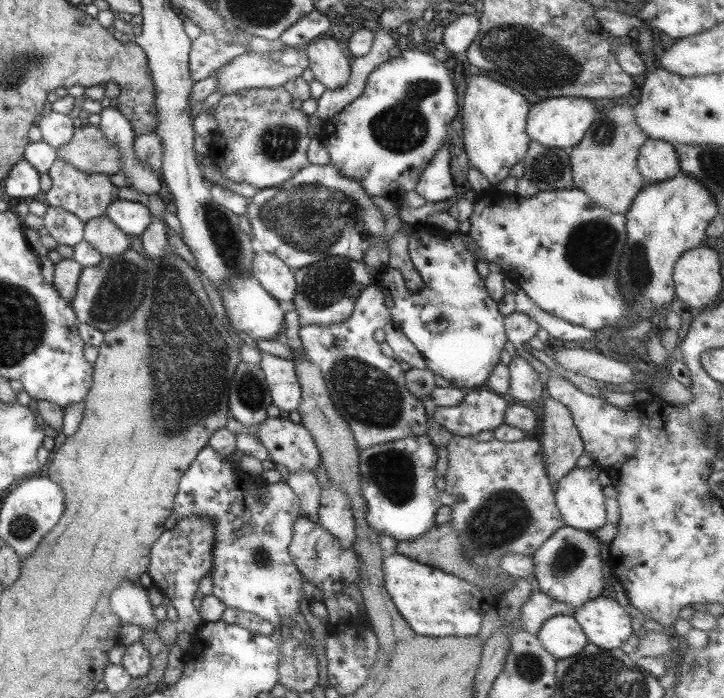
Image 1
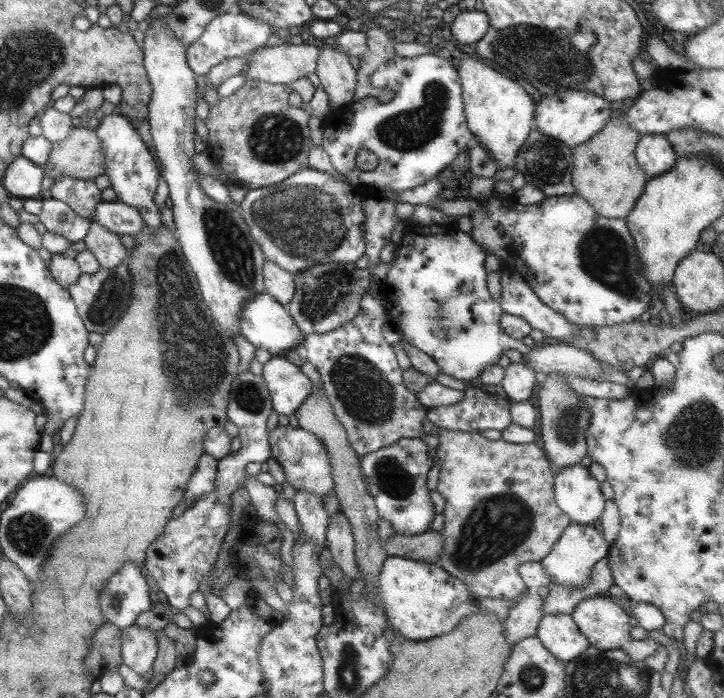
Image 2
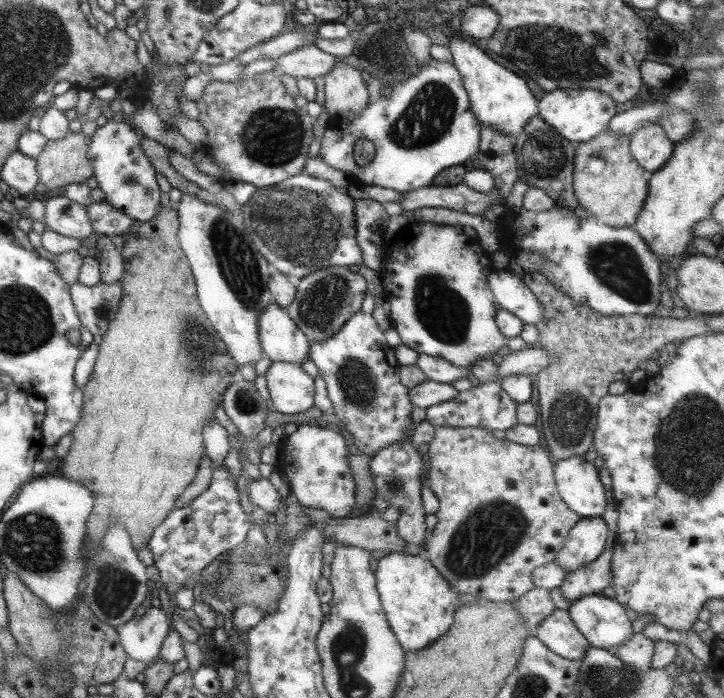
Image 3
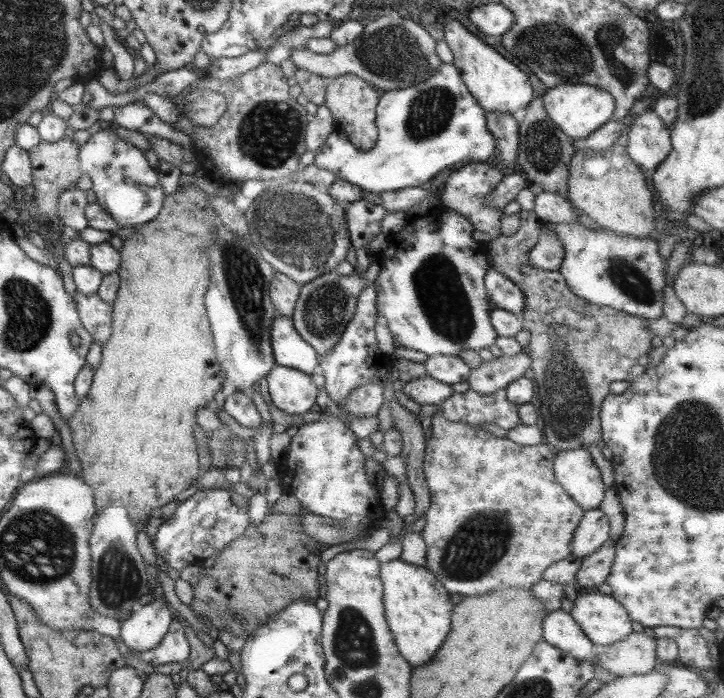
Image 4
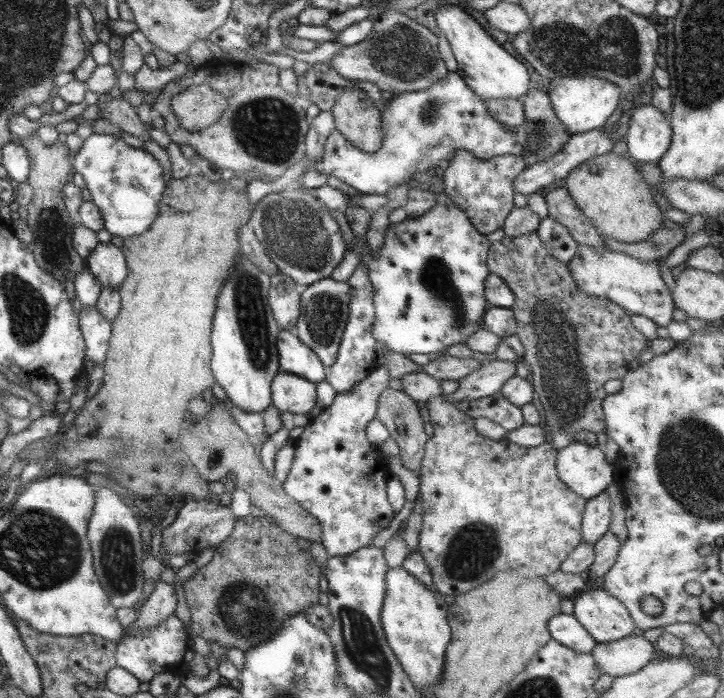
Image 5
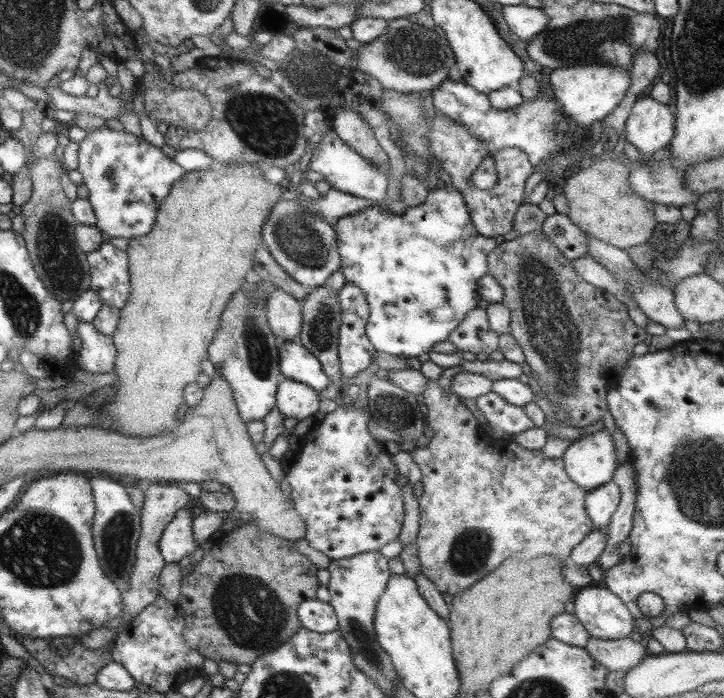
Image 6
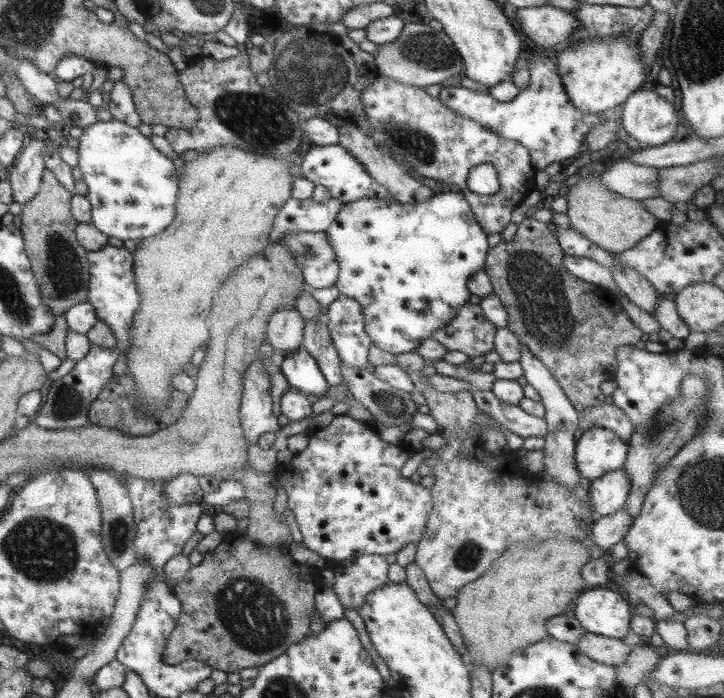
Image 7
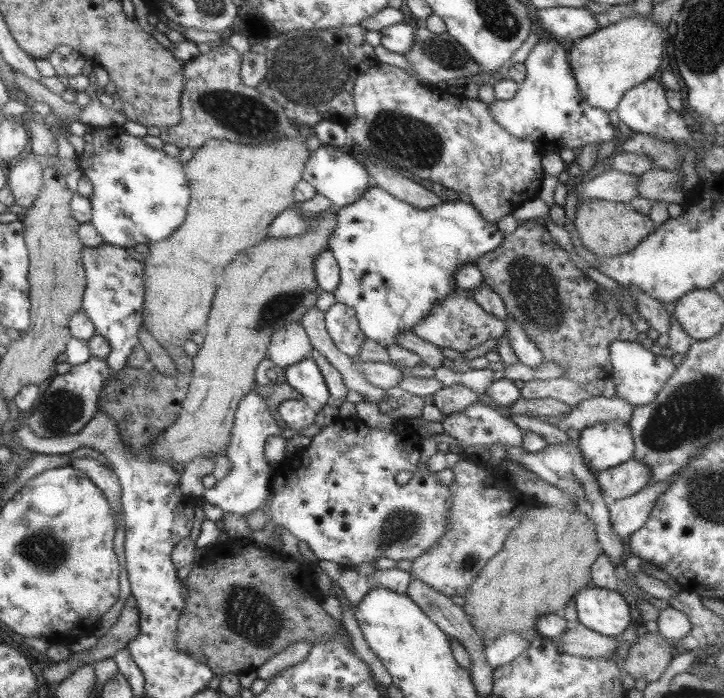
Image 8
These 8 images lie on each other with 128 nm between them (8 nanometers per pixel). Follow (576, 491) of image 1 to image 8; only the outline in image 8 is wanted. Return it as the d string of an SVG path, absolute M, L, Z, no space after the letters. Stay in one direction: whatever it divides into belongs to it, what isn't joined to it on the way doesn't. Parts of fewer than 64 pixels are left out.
M609 421L584 428L579 431L578 451L581 458L589 463L591 472L602 471L623 464L633 454L631 429L629 429L627 422L621 423L621 421Z

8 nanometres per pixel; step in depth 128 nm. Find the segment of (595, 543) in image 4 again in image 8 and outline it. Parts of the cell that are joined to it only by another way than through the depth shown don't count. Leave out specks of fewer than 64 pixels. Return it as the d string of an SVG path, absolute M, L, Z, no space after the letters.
M632 456L623 464L595 472L594 477L604 498L619 500L635 494L647 485L649 469L645 463Z

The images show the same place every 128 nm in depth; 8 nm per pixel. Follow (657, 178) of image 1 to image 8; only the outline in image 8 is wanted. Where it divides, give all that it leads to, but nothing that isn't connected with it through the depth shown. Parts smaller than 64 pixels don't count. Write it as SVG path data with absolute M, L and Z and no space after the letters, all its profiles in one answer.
M645 80L642 84L637 84L634 88L627 90L614 112L619 115L619 121L627 125L632 132L655 135L659 139L675 142L690 142L689 132L683 120L683 112L673 111L665 99L666 89L655 80Z

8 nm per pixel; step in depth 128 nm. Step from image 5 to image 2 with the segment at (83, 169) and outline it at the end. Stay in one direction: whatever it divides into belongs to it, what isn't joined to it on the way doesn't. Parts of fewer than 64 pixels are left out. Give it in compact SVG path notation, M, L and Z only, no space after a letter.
M109 114L100 119L99 125L94 130L100 141L100 148L104 154L104 174L109 178L109 186L117 195L117 201L135 208L143 220L144 227L149 228L154 234L162 226L159 209L153 203L153 194L157 186L157 178L161 172L153 157L153 151L137 135L135 128L120 115Z

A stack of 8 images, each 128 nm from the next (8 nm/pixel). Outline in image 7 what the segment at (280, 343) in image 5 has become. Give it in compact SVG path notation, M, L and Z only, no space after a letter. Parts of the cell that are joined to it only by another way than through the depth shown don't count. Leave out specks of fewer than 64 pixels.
M303 348L283 355L280 372L288 386L305 394L323 397L328 384L321 375L315 359Z

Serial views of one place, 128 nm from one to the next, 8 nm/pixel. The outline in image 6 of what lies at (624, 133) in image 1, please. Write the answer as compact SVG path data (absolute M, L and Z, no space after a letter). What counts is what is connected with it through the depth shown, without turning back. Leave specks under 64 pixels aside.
M597 159L589 168L579 170L566 180L562 192L569 208L567 216L584 235L620 249L643 244L652 237L658 224L653 214L654 204L627 186L627 173L632 168L635 164L631 162Z

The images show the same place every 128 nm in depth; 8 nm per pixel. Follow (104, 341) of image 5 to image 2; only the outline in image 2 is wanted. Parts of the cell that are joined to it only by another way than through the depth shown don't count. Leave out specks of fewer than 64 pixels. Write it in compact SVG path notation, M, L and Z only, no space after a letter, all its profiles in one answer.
M125 256L115 268L99 268L95 274L81 273L75 284L71 284L67 288L87 332L97 332L97 334L104 335L115 326L115 323L127 309L133 284L127 261L128 257Z

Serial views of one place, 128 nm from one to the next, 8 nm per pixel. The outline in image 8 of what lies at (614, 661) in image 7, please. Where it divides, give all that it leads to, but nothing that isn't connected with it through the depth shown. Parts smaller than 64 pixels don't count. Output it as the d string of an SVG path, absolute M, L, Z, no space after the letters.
M581 624L569 627L564 634L552 640L559 652L587 658L615 658L615 642L611 637L605 637L584 628Z

